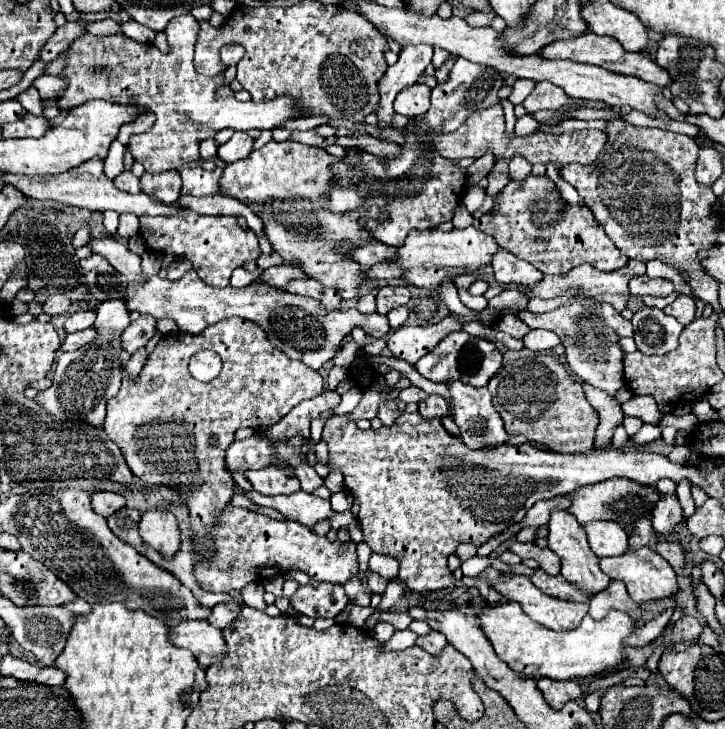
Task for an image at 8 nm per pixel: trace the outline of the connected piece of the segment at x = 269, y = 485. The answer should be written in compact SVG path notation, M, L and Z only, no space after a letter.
M267 465L267 469L247 471L245 477L261 495L291 495L301 489L299 479L295 475L289 475L283 465Z

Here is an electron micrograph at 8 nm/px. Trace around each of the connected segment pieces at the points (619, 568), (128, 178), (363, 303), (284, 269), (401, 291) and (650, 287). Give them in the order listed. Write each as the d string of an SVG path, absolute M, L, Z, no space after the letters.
M643 547L637 551L629 549L627 553L617 557L599 557L599 567L611 579L623 581L627 587L627 593L631 595L635 603L645 603L651 599L661 599L661 597L669 597L677 593L677 579L675 579L673 567L651 547Z
M123 171L121 175L117 175L115 179L113 179L113 183L115 183L115 187L117 189L121 189L121 191L127 191L127 193L139 193L141 191L141 185L139 185L139 179L131 173L131 171Z
M369 291L369 293L365 293L357 299L357 309L361 313L375 313L375 295L373 295L373 291Z
M281 265L281 267L269 267L269 269L265 269L265 273L259 279L265 281L265 283L269 283L269 285L275 285L277 289L285 289L287 283L291 283L291 281L295 281L299 277L305 277L305 273L301 269Z
M385 285L379 289L376 296L376 311L385 315L391 309L399 307L399 305L407 305L409 303L409 289L407 287L393 287L393 285Z
M647 275L633 277L629 281L629 289L633 295L669 295L675 287L669 279L651 279Z

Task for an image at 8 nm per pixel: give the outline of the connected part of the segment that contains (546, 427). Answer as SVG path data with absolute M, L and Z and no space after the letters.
M555 355L521 357L501 367L487 387L509 435L525 435L531 443L545 445L557 453L587 453L593 449L599 415L585 399L583 381L573 379Z

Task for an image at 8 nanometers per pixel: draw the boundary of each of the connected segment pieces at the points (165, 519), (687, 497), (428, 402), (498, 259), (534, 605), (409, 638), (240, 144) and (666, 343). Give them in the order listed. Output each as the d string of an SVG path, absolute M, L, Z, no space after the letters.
M145 511L139 521L139 533L141 539L155 551L159 551L163 557L173 557L181 543L181 531L171 511Z
M683 480L678 484L676 496L683 509L684 517L689 518L695 512L696 508L691 495L690 484L687 480Z
M427 395L427 399L419 403L419 413L423 417L443 417L449 415L449 403L439 395Z
M499 249L491 261L493 277L499 283L517 283L517 285L537 285L543 279L543 273L531 263L517 259L515 255Z
M501 575L493 589L509 601L517 601L531 619L555 631L577 627L589 611L589 605L561 601L541 593L527 575Z
M405 629L405 631L395 631L395 635L385 643L385 649L389 651L399 651L399 649L407 649L407 647L413 647L417 643L419 635L413 633L411 629Z
M233 133L233 137L219 147L217 155L225 161L225 163L235 163L239 159L245 159L251 151L253 151L253 139L247 133Z
M641 307L635 311L633 319L635 343L637 349L645 355L665 355L677 347L677 337L683 331L683 325L671 315L663 313L657 307Z

